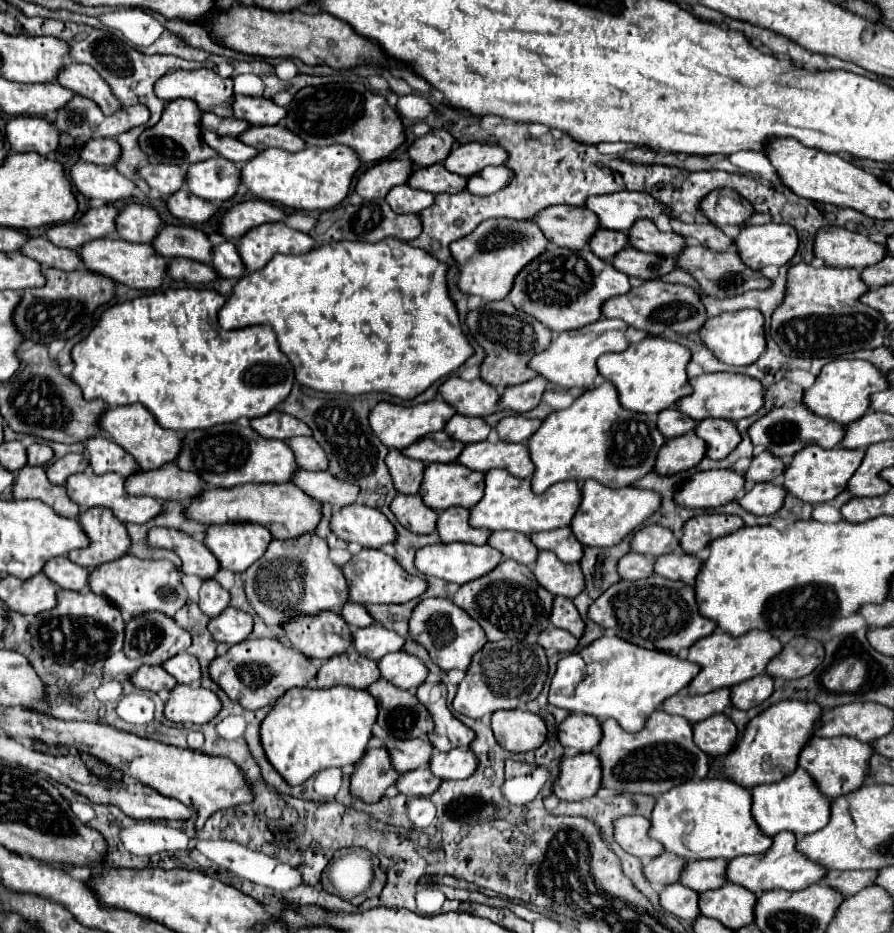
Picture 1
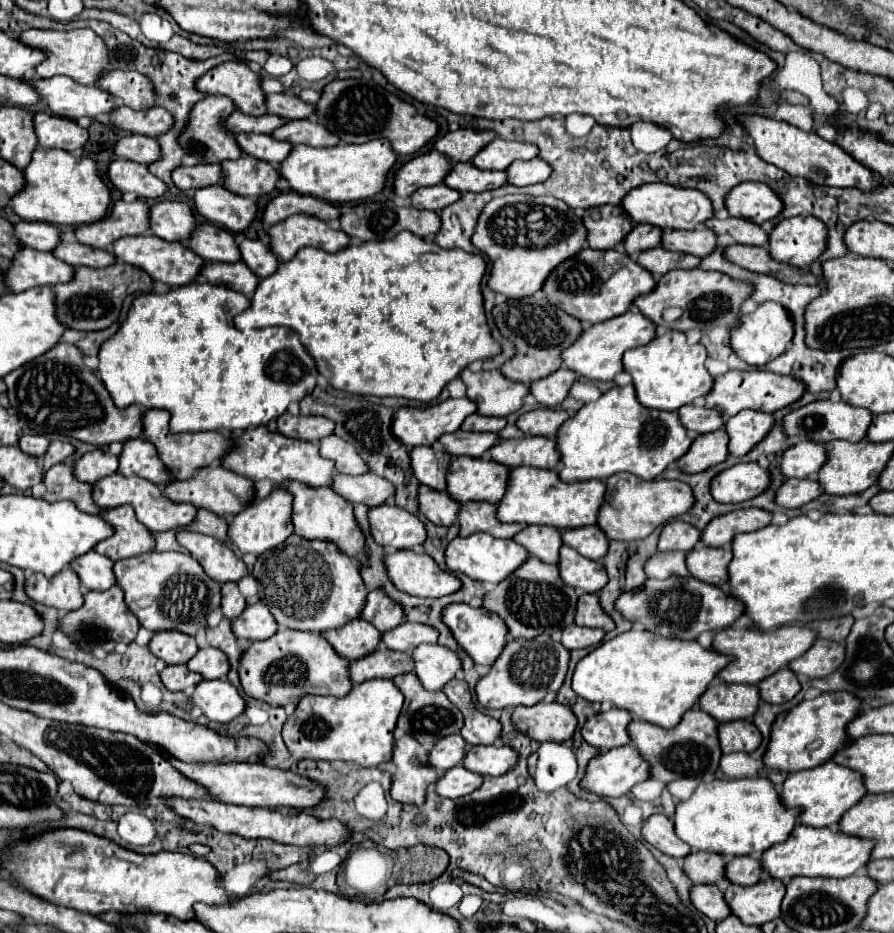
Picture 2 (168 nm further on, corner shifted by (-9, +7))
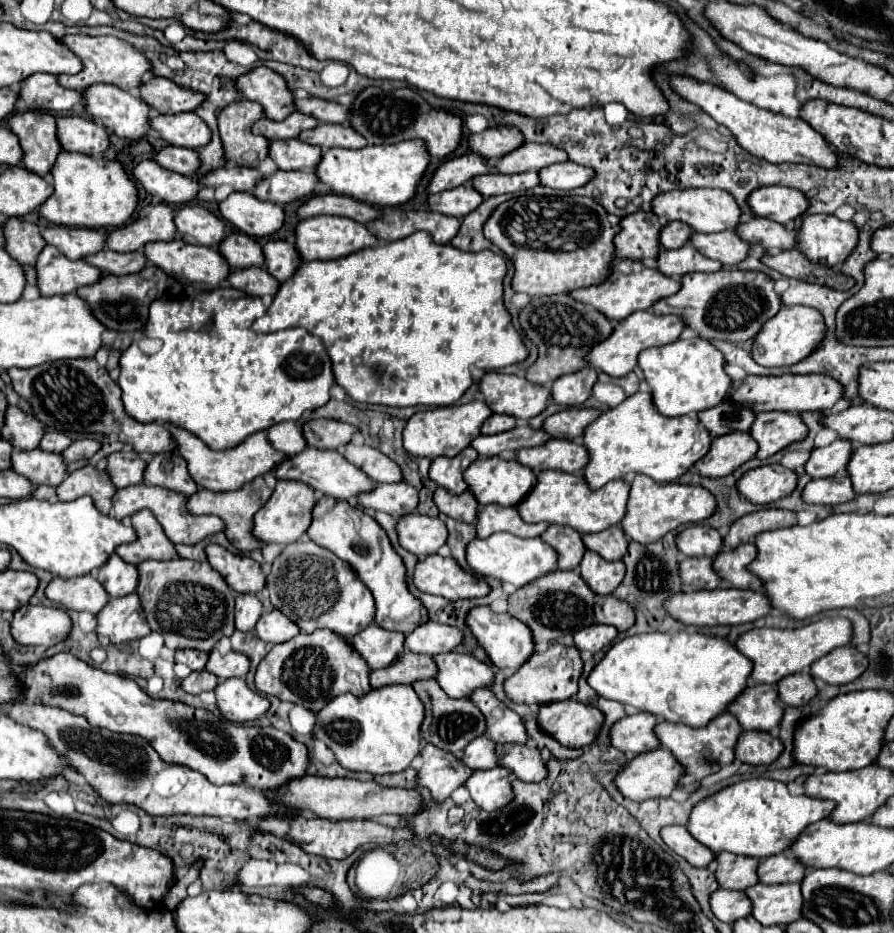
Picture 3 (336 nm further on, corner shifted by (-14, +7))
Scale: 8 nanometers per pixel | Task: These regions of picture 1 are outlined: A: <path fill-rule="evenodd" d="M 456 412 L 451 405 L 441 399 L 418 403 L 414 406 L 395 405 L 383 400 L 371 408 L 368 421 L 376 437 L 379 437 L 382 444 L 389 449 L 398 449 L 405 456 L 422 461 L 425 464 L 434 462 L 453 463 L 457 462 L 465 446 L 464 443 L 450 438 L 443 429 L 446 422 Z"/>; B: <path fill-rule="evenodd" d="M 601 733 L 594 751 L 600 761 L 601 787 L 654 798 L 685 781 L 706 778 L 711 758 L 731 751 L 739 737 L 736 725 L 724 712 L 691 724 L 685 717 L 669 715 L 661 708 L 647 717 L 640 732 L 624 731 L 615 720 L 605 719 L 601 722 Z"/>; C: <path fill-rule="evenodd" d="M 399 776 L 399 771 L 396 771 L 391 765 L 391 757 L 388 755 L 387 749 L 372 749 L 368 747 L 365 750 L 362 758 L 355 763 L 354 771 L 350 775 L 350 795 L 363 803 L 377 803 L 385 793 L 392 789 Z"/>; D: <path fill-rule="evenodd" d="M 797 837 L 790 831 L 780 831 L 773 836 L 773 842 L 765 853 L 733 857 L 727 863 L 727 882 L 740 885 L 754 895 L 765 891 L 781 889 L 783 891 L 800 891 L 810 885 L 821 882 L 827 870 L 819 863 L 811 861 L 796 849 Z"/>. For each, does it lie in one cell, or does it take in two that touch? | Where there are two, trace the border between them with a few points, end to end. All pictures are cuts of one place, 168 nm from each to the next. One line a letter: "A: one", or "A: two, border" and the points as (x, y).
A: two, border (442, 430), (428, 432), (400, 451)
B: two, border (692, 724), (691, 731), (694, 743), (710, 758)
C: one
D: one

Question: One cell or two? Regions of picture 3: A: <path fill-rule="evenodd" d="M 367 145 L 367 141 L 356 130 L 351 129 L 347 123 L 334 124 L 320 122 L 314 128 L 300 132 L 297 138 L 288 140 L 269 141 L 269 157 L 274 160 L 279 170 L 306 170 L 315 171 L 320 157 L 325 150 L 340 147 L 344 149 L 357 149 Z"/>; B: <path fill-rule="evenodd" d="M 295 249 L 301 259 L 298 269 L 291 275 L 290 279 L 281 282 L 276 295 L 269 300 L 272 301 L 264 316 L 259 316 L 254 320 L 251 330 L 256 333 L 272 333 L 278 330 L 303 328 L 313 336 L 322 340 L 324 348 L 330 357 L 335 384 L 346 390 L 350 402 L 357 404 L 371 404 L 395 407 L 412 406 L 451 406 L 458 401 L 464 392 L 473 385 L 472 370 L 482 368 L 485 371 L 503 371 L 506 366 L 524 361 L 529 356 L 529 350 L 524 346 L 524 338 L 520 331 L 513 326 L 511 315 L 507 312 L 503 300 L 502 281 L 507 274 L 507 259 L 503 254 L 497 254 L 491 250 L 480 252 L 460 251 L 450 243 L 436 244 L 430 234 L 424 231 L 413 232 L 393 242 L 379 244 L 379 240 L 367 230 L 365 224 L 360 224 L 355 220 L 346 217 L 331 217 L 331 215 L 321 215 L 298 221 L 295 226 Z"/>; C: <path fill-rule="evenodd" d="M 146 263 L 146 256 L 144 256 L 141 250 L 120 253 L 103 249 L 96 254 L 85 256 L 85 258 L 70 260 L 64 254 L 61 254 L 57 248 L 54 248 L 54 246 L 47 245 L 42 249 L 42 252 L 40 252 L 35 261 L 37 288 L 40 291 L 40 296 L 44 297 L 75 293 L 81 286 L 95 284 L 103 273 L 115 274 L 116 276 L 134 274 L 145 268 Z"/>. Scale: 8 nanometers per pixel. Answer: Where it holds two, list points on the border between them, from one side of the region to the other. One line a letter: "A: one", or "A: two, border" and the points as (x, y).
A: two, border (296, 138), (316, 145), (322, 152)
B: two, border (378, 244), (358, 249), (335, 259), (301, 261)
C: two, border (80, 259), (84, 259), (103, 272)

